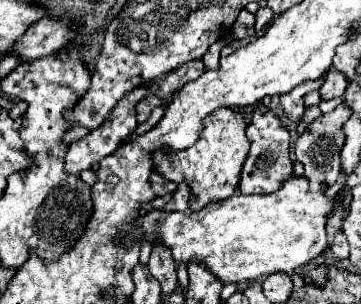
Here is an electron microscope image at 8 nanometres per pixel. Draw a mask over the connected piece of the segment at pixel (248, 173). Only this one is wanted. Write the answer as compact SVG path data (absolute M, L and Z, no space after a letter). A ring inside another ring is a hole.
M256 105L254 117L246 129L246 135L250 139L250 151L242 169L242 179L238 189L244 195L254 195L254 193L274 193L284 185L288 177L292 177L292 161L288 155L290 149L290 135L282 127L280 119L268 111L264 105Z

